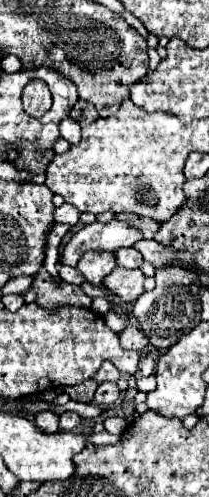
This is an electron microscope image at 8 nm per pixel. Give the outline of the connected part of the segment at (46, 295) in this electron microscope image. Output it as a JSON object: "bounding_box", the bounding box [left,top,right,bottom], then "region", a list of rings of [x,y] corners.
{"bounding_box":[33,268,91,310],"region":[[[41,268],[33,280],[33,290],[37,292],[37,304],[55,310],[59,306],[79,306],[89,308],[91,298],[83,292],[81,286],[73,286],[67,282],[53,282],[53,278],[47,274],[45,268]]]}

